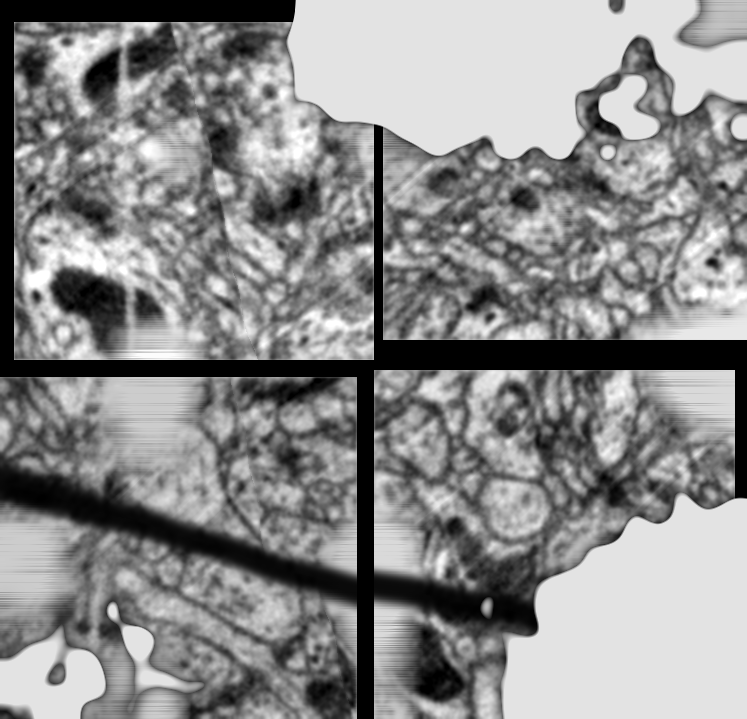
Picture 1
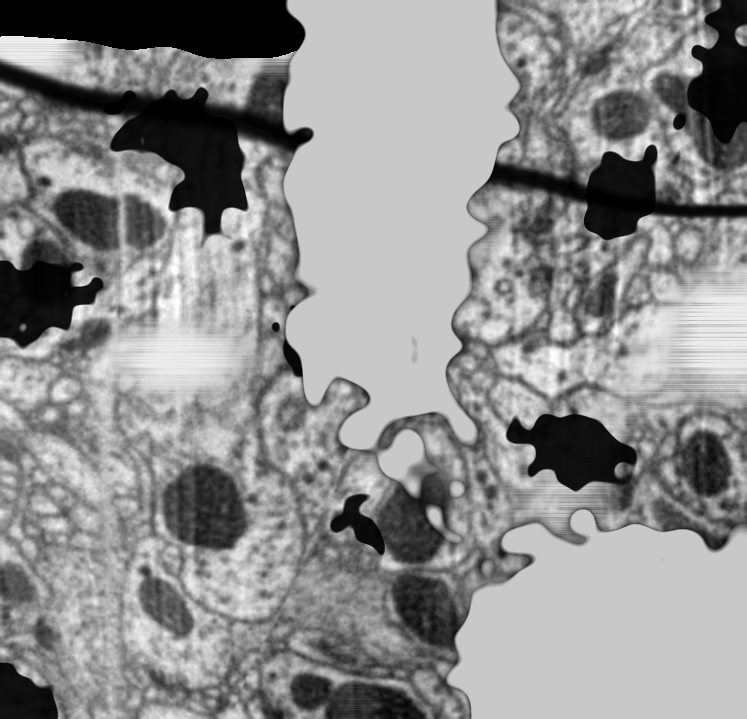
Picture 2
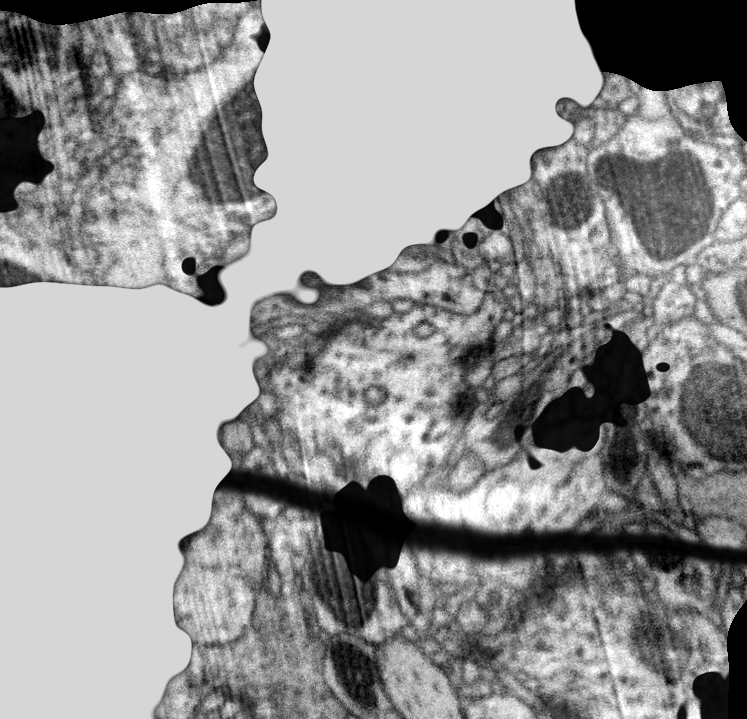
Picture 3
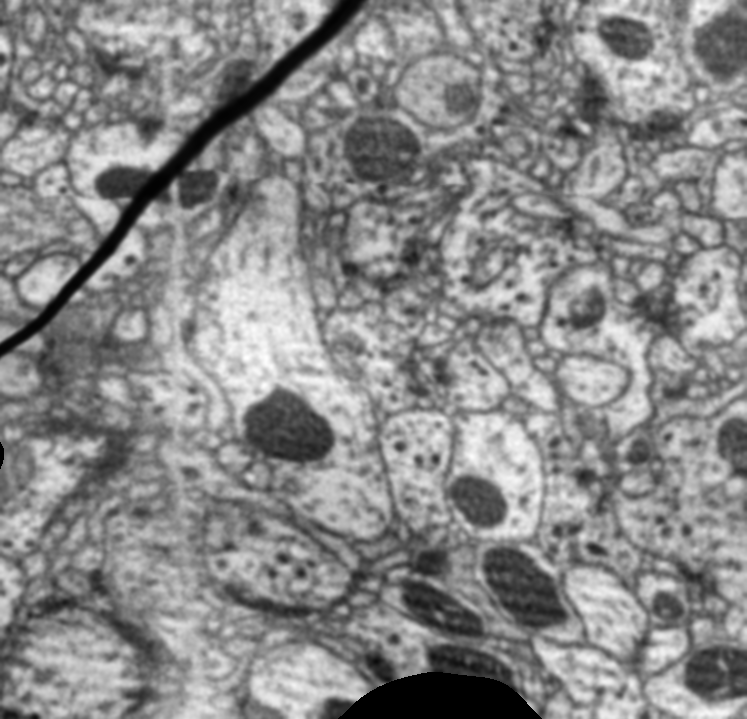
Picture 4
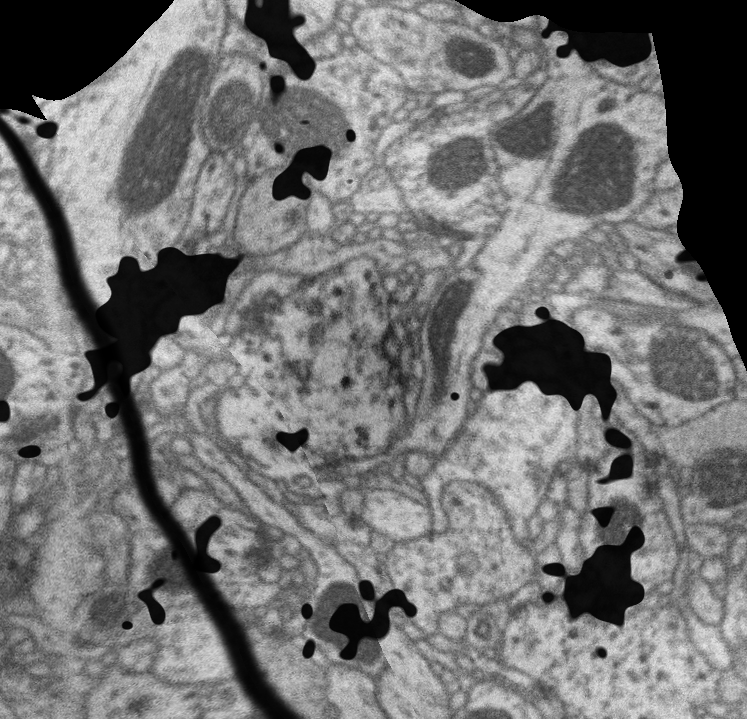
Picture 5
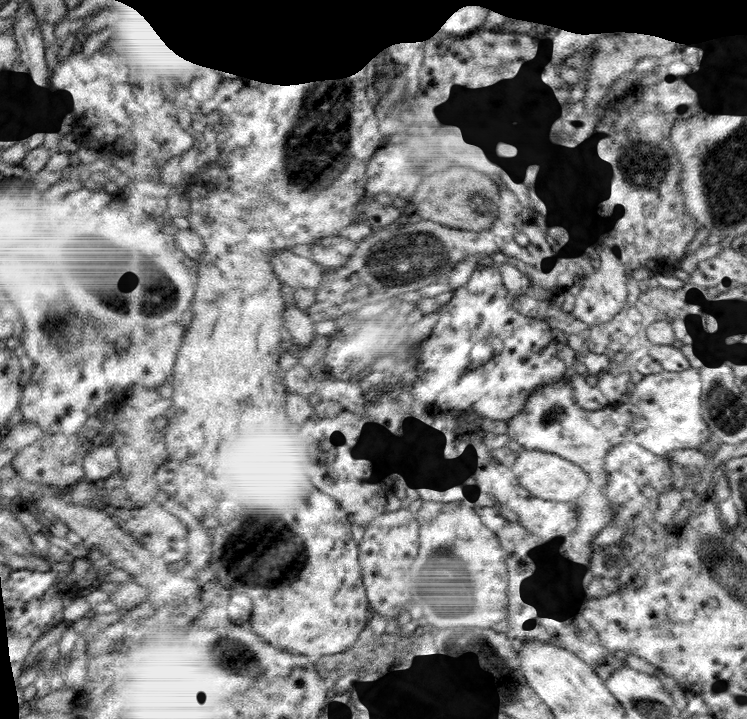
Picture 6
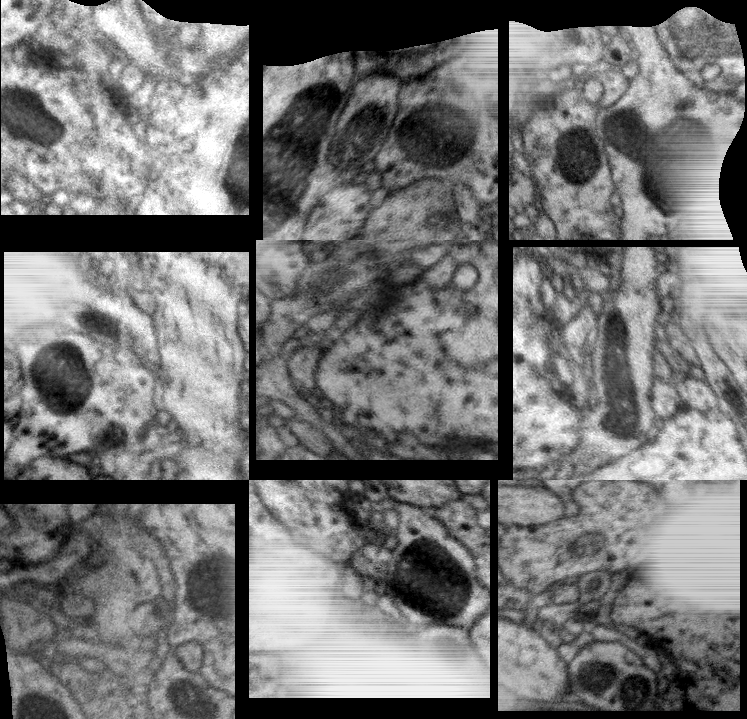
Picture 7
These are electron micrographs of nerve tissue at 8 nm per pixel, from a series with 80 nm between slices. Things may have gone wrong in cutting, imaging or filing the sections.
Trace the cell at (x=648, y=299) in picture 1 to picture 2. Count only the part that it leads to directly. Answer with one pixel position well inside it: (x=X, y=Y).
(x=666, y=288)

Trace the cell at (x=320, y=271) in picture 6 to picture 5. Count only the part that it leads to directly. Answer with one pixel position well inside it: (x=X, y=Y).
(x=164, y=352)

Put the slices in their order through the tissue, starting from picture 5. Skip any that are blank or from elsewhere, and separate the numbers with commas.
5, 7, 3, 2, 6, 4, 1

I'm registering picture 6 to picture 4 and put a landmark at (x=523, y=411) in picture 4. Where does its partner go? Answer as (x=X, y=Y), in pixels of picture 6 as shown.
(x=486, y=504)

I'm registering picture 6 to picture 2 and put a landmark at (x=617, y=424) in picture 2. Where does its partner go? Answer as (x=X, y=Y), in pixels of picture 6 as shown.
(x=661, y=475)

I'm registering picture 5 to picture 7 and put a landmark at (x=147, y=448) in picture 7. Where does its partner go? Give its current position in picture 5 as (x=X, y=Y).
(x=82, y=432)

